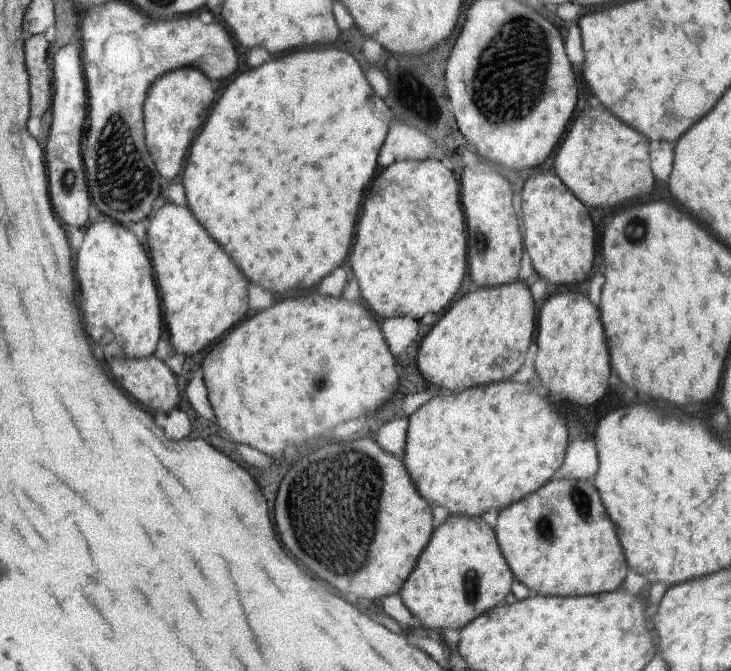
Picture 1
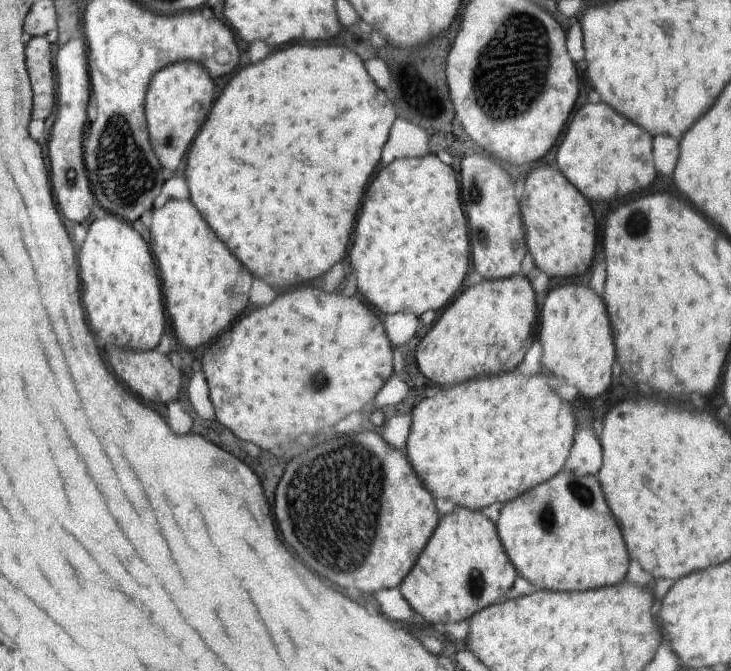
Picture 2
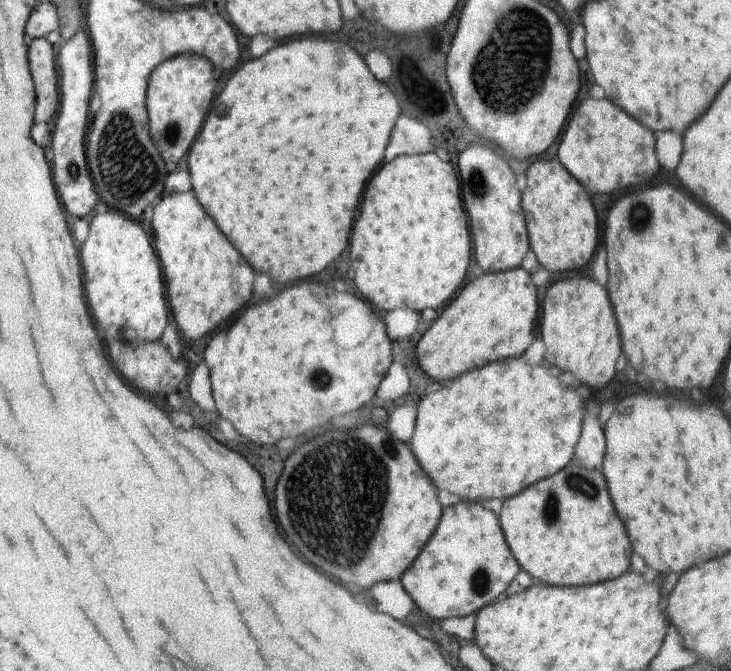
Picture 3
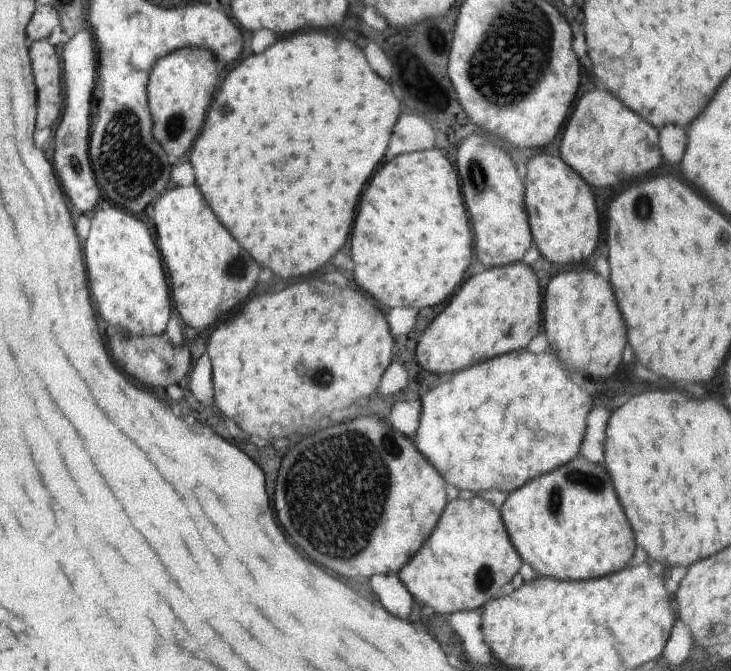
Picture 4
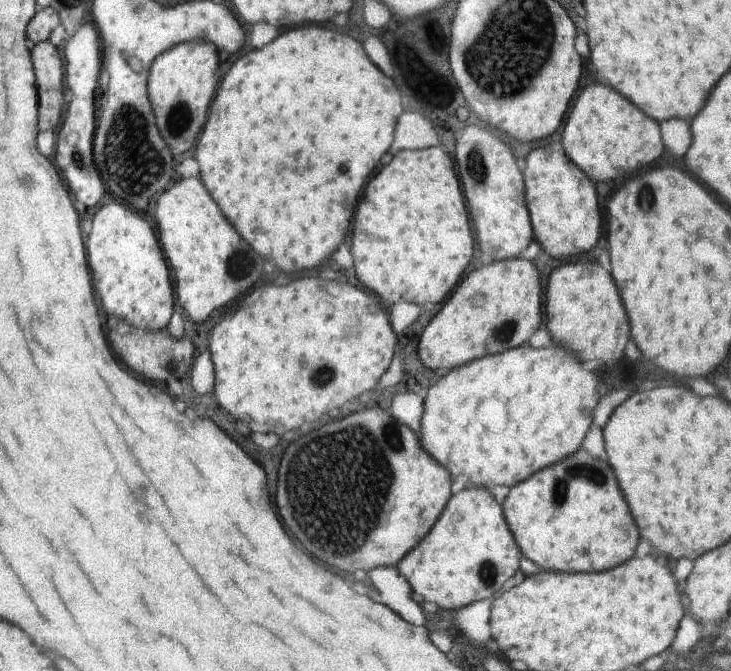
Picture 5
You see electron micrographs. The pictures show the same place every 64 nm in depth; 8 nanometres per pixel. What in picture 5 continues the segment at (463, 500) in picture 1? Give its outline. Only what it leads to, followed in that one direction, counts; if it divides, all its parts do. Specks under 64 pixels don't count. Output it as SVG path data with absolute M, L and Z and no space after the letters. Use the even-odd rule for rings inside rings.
M553 341L552 346L543 348L530 348L529 345L518 346L518 348L511 348L506 352L499 355L493 354L472 360L464 366L458 366L458 368L449 369L446 376L434 385L430 385L426 397L424 398L424 414L422 414L422 422L420 422L420 442L426 449L426 452L440 464L448 470L451 478L455 480L460 475L467 476L469 482L468 485L474 486L474 488L488 488L490 482L494 482L496 486L514 486L524 482L529 476L532 476L539 470L544 470L546 466L552 466L552 464L558 464L566 458L570 458L572 454L576 454L578 450L582 448L590 426L592 424L592 412L596 408L600 393L598 393L598 386L600 386L600 374L599 371L589 372L586 368L582 368L580 360L566 348L562 348L560 344L556 344Z

